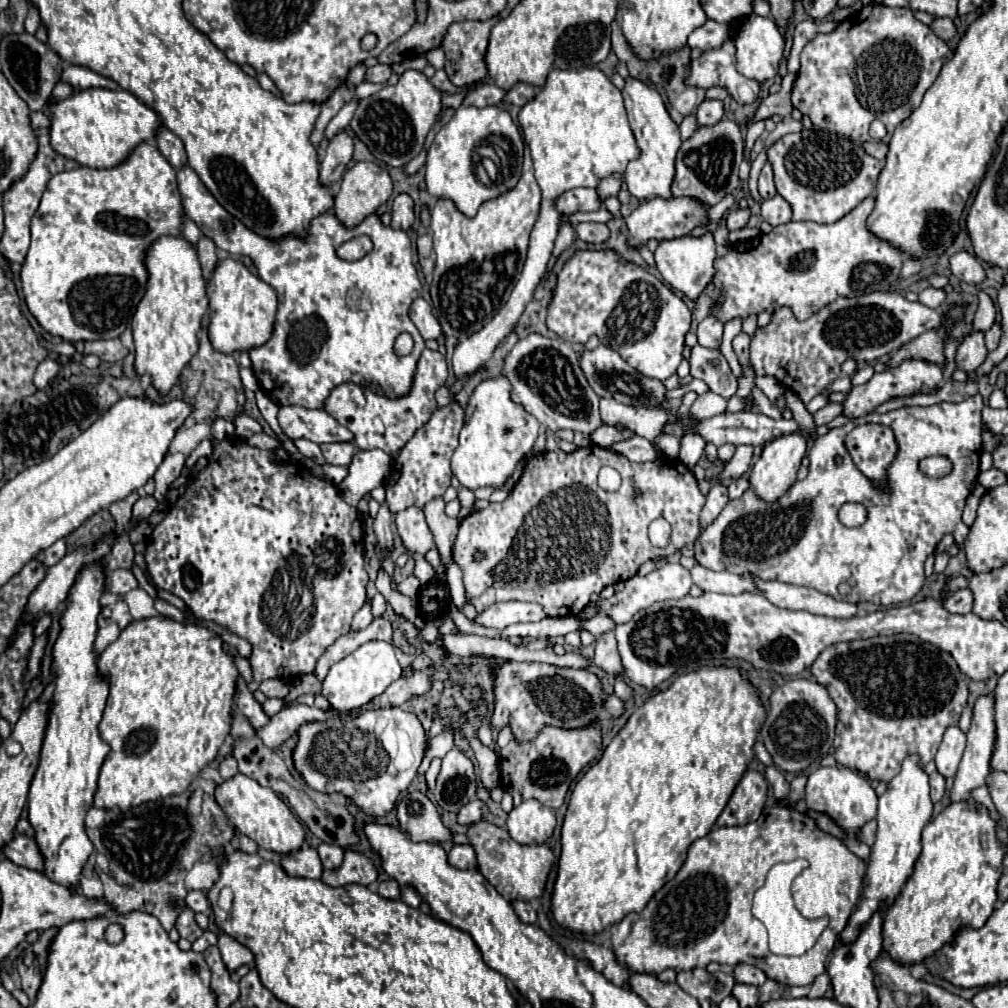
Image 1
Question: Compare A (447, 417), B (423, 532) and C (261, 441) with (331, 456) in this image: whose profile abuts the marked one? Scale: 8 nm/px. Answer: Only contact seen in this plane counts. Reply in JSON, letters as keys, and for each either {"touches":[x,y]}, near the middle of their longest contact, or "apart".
{"A":"apart","B":"apart","C":"apart"}

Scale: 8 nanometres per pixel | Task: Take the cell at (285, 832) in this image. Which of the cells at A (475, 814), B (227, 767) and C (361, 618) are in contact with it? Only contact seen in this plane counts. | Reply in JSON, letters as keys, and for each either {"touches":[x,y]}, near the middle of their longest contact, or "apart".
{"A":"apart","B":{"touches":[232,776]},"C":"apart"}

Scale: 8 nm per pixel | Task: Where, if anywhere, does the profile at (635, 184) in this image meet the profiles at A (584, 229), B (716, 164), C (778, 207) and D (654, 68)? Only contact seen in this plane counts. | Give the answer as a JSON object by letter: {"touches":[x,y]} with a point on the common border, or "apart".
{"A":"apart","B":{"touches":[674,168]},"C":"apart","D":{"touches":[659,94]}}

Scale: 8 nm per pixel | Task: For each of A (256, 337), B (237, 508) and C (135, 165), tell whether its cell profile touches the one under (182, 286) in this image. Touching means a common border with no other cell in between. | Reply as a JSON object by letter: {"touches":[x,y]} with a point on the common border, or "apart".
{"A":{"touches":[207,298]},"B":"apart","C":{"touches":[147,272]}}

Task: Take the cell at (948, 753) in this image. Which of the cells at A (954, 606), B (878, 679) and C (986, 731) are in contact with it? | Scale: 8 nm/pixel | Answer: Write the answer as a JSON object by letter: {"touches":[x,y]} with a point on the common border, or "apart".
{"A":"apart","B":{"touches":[942,738]},"C":{"touches":[962,755]}}

